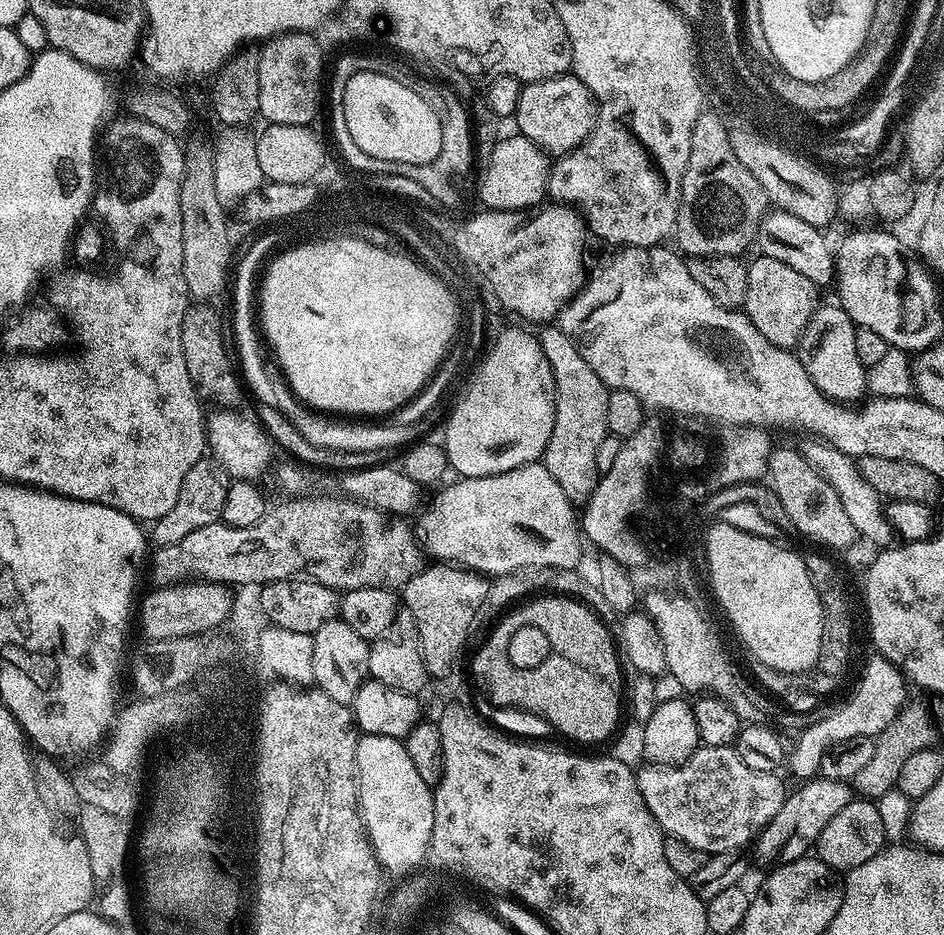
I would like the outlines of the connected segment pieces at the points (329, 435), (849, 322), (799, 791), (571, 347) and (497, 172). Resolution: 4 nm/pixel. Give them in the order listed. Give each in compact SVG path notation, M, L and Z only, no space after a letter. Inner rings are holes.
M240 328L240 336L244 336L244 344L237 344L234 352L235 355L240 355L238 368L242 373L242 380L246 385L247 391L249 388L257 396L255 399L259 403L266 406L274 406L274 410L278 410L278 414L282 414L287 418L290 426L294 426L294 430L298 430L298 434L302 434L302 438L306 438L306 442L314 442L314 446L322 446L330 450L342 450L343 452L369 452L370 450L384 452L389 450L388 448L398 447L399 444L404 444L403 446L411 445L417 438L423 437L420 435L428 428L428 424L424 420L416 420L413 424L376 424L380 422L331 424L328 421L331 419L325 418L323 415L305 407L283 383L280 383L281 385L275 384L268 377L268 372L264 369L264 360L260 357L260 354L262 354L261 346L248 344L248 328Z
M824 302L817 307L810 322L806 322L806 330L802 330L800 335L798 355L806 374L810 374L818 390L822 390L837 402L859 401L868 387L866 369L862 362L858 362L858 354L854 350L856 330L856 324L850 314L846 314L846 310L840 307L839 303Z
M817 775L803 781L801 788L796 788L785 795L782 810L761 830L754 841L756 856L767 866L779 866L800 860L809 855L816 840L826 830L826 822L843 810L854 798L854 788L847 780L831 780Z
M548 326L542 331L538 339L550 362L556 391L554 430L550 430L550 442L546 442L542 462L554 482L562 486L562 494L566 494L568 500L586 502L602 475L598 470L598 446L602 446L602 438L610 434L606 426L606 398L610 389L590 370L578 346L558 326Z
M519 134L506 135L494 147L494 152L490 154L484 166L486 168L486 177L488 177L488 181L482 186L486 206L490 206L497 212L523 212L545 203L548 196L550 156L549 153L542 151L537 144L530 142L526 137Z

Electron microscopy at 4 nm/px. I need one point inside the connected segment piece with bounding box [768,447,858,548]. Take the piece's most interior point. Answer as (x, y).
(815, 510)

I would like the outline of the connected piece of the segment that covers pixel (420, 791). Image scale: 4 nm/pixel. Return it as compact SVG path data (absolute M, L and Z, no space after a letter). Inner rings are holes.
M364 734L360 736L356 751L356 787L360 798L360 817L364 819L364 829L368 831L368 840L376 852L376 861L381 869L388 872L406 872L412 874L425 862L428 846L432 843L434 830L433 785L422 782L418 769L406 750L404 740L382 734Z

